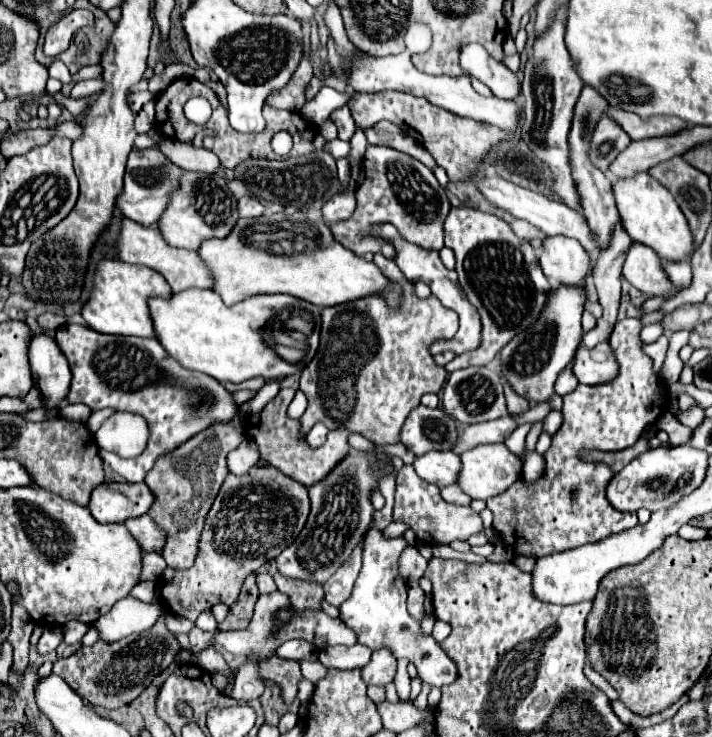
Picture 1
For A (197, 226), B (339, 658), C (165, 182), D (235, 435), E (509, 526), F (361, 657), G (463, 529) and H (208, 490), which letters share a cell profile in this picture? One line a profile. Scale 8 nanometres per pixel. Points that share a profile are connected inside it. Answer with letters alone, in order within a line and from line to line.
A
B F
C
D H
E
G

